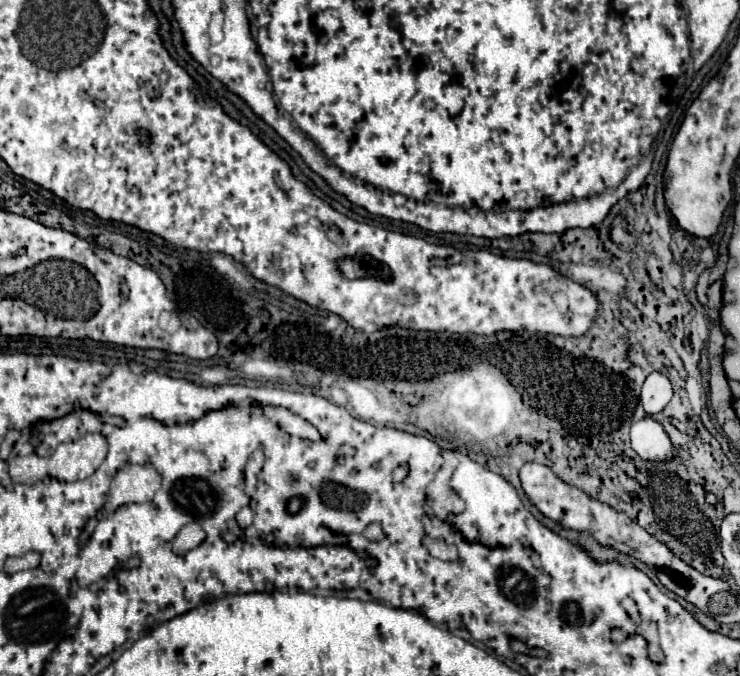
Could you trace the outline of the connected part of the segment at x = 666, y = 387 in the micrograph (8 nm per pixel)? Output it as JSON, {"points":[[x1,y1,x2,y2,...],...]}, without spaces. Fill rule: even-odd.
{"points":[[652,372,644,386,642,386,642,406,646,410,648,416,654,416,658,412,662,412,666,408,666,404,670,402,672,398,672,386,670,386,670,380,664,376,664,374,658,374,658,372]]}

